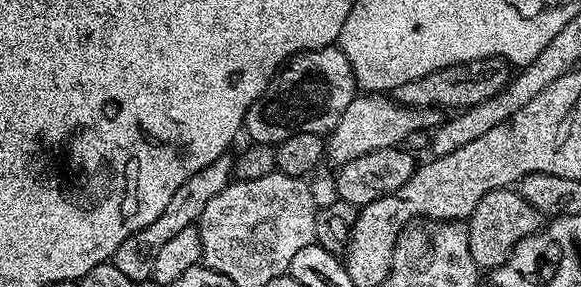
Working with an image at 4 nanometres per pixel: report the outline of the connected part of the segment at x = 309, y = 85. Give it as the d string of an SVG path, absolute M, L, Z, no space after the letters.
M339 46L298 52L278 68L267 90L247 110L244 135L249 135L252 143L276 146L296 132L329 134L358 92L351 62Z

